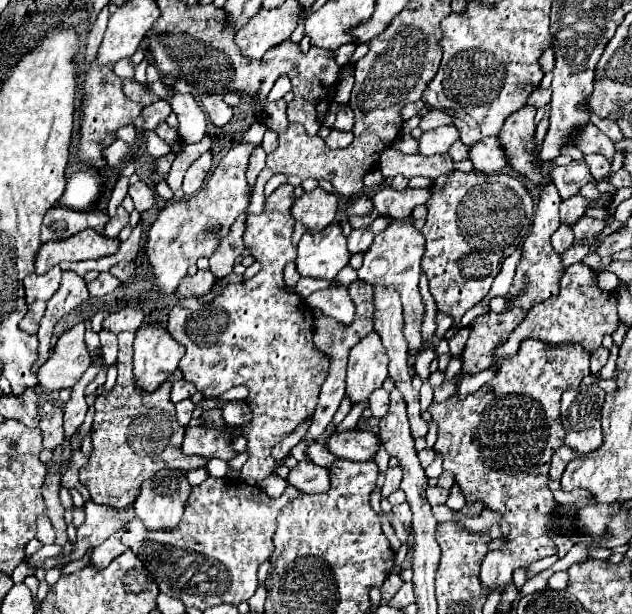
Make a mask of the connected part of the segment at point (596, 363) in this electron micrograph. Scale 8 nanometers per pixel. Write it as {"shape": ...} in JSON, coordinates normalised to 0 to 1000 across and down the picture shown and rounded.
{"shape":[[[948,565],[945,572],[938,572],[935,575],[935,607],[948,607],[951,604],[951,598],[960,591],[960,568],[954,568],[954,565]]]}

